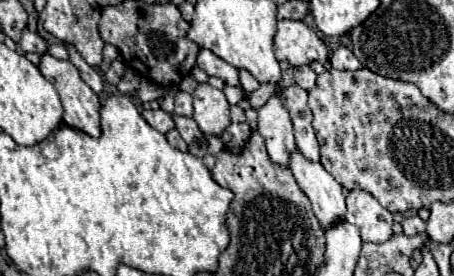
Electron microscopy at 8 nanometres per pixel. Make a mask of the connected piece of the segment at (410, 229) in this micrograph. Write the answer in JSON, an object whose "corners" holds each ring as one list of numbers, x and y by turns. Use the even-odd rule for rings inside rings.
{"corners":[[419,216,405,218,401,222,401,226,403,226,403,234,407,234,407,236,415,236,415,234,423,234,425,232,425,222]]}

